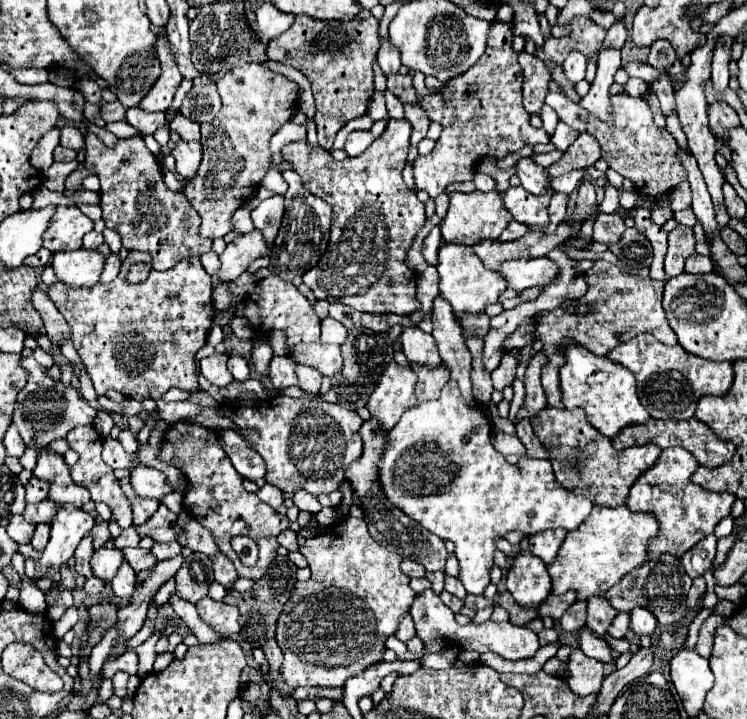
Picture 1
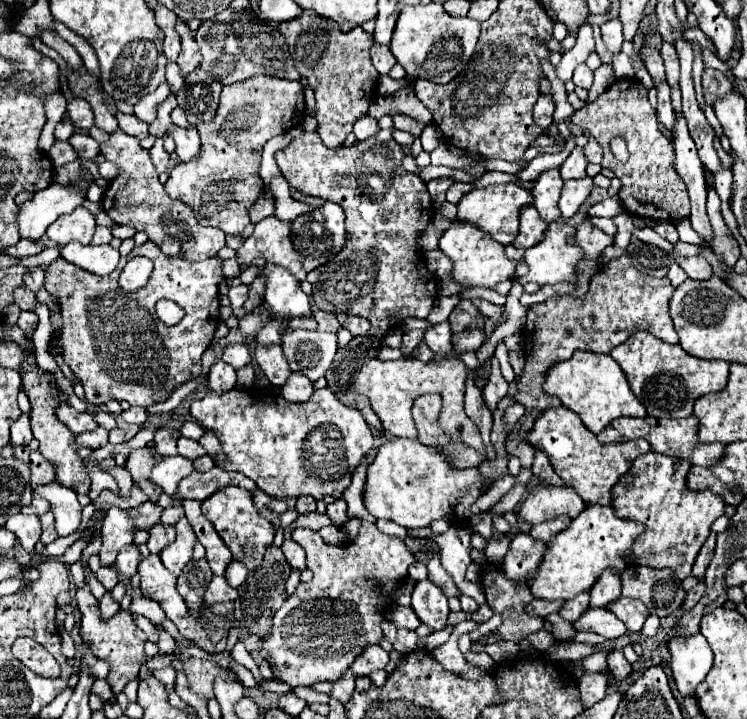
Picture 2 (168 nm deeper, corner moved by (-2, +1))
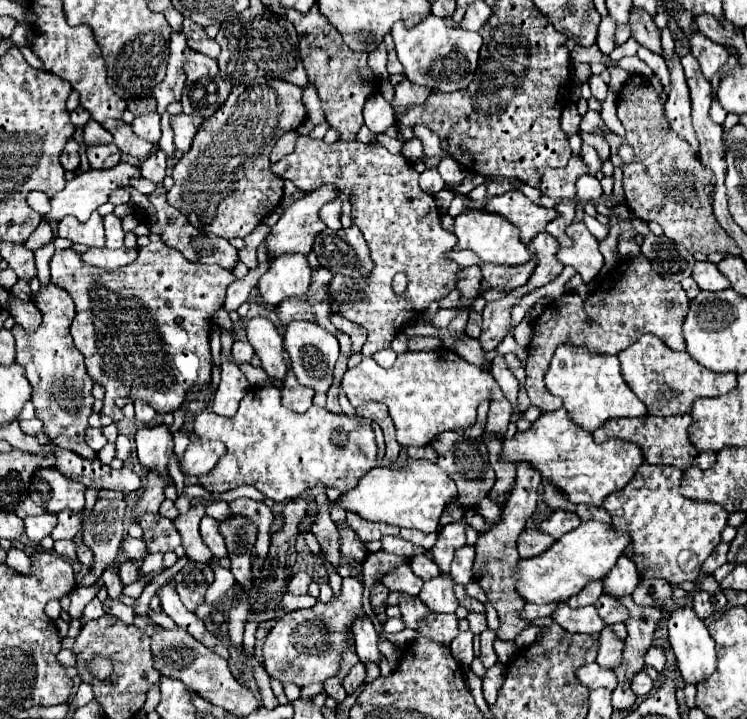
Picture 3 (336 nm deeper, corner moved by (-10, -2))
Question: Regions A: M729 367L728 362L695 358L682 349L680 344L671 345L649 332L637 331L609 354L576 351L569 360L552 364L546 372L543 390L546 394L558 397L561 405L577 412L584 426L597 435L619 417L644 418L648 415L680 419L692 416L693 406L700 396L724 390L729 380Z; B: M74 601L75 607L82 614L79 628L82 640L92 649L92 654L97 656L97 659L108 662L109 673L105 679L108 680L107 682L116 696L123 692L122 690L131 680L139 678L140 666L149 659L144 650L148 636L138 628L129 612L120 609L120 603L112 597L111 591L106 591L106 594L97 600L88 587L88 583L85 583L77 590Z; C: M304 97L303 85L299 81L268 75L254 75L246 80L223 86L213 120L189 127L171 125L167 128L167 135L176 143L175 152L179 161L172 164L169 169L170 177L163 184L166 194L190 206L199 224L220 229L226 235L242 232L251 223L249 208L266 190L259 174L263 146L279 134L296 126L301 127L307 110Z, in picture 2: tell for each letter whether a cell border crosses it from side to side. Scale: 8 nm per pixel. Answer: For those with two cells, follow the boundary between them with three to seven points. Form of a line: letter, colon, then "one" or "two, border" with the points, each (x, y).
A: two, border (609, 353), (621, 369), (633, 395), (645, 407), (647, 414)
B: two, border (99, 600), (100, 615), (104, 619), (120, 610)
C: two, border (195, 125), (200, 141), (199, 152), (193, 159), (179, 161)

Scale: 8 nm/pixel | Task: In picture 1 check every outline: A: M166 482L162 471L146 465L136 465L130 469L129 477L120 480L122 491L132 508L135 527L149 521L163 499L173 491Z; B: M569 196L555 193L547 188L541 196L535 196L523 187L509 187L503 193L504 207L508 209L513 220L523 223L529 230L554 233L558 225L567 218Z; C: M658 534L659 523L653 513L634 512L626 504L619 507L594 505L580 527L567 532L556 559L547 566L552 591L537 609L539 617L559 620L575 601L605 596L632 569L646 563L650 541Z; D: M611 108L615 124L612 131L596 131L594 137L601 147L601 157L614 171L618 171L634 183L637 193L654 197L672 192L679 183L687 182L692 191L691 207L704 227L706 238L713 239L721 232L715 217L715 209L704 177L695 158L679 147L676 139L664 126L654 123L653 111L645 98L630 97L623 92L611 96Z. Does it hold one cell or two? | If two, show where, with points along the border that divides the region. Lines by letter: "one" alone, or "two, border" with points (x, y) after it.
A: two, border (129, 477), (130, 486), (137, 494), (160, 502)
B: two, border (554, 191), (546, 206), (548, 221), (543, 227), (538, 229)
C: two, border (551, 594), (560, 594), (571, 589), (576, 594), (577, 599)
D: two, border (679, 147), (678, 159), (686, 171), (686, 180)

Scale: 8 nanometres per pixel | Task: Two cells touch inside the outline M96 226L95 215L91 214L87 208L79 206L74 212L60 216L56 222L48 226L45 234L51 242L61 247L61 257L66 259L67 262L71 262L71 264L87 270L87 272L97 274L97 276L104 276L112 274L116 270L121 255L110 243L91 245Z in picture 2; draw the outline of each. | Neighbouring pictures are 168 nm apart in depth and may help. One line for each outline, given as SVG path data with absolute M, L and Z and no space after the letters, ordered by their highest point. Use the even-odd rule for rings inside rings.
M79 206L74 212L63 214L46 229L48 239L62 247L69 242L77 241L91 245L96 229L95 215L87 208Z
M77 241L62 246L61 257L67 262L87 270L87 272L97 274L97 276L112 274L121 259L120 252L113 248L110 243L83 245Z

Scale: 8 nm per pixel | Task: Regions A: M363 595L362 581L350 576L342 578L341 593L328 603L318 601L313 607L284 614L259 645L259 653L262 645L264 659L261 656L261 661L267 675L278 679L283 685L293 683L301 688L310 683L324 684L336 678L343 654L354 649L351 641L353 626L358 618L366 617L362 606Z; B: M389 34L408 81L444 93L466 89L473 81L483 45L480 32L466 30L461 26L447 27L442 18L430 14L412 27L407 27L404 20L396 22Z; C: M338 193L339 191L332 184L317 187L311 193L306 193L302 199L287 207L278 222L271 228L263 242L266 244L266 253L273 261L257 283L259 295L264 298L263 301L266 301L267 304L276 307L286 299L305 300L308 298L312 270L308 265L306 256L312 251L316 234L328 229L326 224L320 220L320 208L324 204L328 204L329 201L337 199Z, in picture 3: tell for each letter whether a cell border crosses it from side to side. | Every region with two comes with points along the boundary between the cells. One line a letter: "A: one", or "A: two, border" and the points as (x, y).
A: one
B: one
C: two, border (305, 256), (298, 253), (288, 253), (281, 254), (273, 260)

